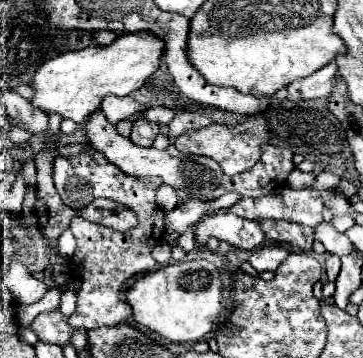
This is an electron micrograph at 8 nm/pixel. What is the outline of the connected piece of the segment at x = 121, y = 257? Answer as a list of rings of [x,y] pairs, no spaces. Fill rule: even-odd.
[[[90,150],[78,156],[56,156],[54,160],[54,184],[66,206],[82,208],[90,204],[94,198],[110,198],[134,208],[138,216],[138,226],[130,232],[114,232],[100,224],[92,224],[82,216],[72,220],[72,234],[78,242],[78,248],[70,260],[74,272],[82,278],[82,288],[78,292],[76,312],[68,318],[72,328],[94,330],[100,326],[116,326],[126,322],[132,314],[130,306],[122,302],[122,286],[128,278],[138,272],[146,272],[156,266],[152,258],[152,250],[160,244],[164,236],[164,210],[156,204],[156,190],[162,180],[134,180],[132,176],[124,176],[124,172],[110,164],[100,152]]]

